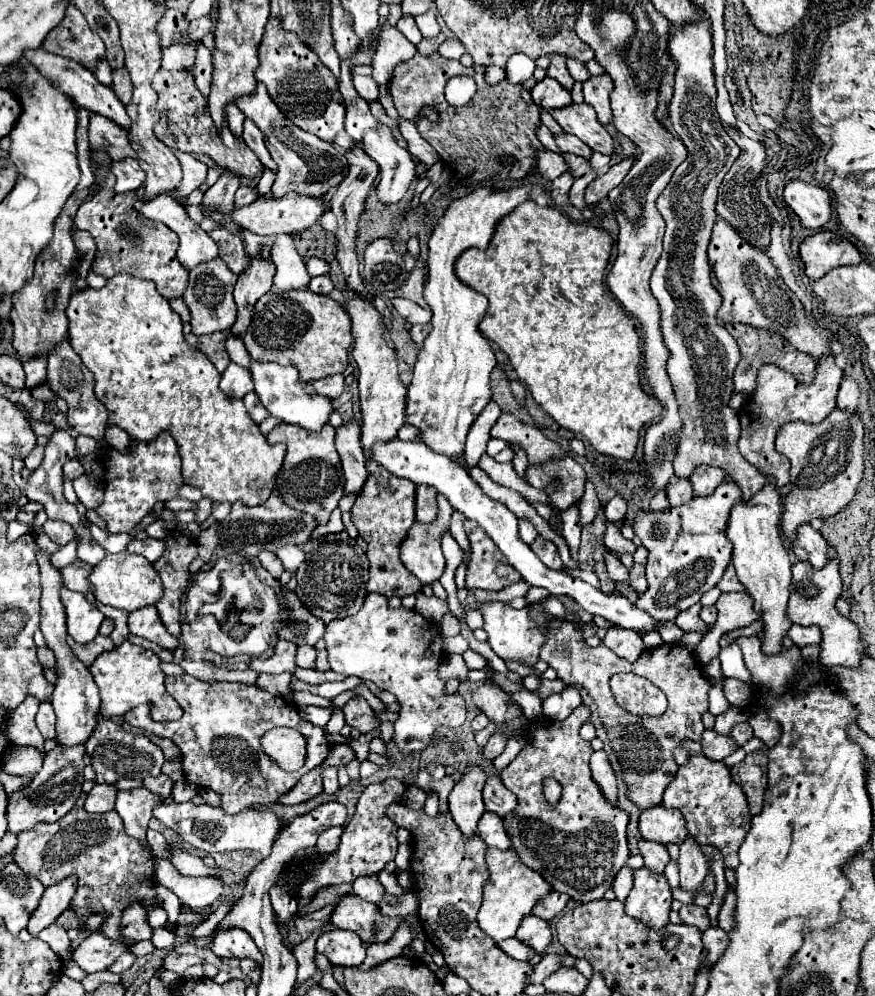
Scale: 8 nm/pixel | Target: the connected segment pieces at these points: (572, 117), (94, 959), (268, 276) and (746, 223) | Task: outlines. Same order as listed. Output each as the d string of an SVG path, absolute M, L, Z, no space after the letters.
M572 103L562 109L552 109L550 113L566 133L582 139L592 151L598 151L602 155L614 153L614 141L608 131L598 123L596 111L590 105Z
M90 935L76 947L72 959L78 963L82 971L96 973L108 969L126 951L128 947L118 941L108 941L108 937Z
M252 261L248 273L244 277L238 277L238 283L234 287L234 301L238 305L238 319L232 325L230 333L240 337L246 333L252 315L254 315L254 305L256 301L268 293L272 287L272 265L268 261Z
M724 125L726 133L734 139L734 143L740 147L740 155L730 167L730 171L724 175L724 181L718 187L718 201L716 201L716 213L724 217L748 243L756 245L758 249L766 249L770 243L770 217L758 197L758 179L764 169L766 161L766 147L762 143L756 143L754 139L748 139L740 129L732 125Z

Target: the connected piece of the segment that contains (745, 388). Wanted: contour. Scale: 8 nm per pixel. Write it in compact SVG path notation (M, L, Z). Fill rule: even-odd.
M728 323L724 325L728 329L728 333L736 339L738 347L740 347L740 363L734 371L734 389L742 391L742 393L752 393L756 387L756 369L768 361L778 365L780 369L786 369L788 373L792 373L798 381L802 383L810 383L814 379L814 369L816 369L816 359L808 353L798 351L796 347L792 347L780 333L772 333L768 329L756 329L752 325L744 325L744 323Z

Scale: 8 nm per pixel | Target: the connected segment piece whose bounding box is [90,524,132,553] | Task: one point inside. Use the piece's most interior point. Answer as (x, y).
(111, 543)

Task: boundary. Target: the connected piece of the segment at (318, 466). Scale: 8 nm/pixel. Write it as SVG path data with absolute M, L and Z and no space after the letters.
M280 423L274 427L266 437L270 444L286 443L286 459L282 463L282 469L276 475L274 481L274 493L292 509L308 513L316 519L318 525L326 525L330 521L330 513L338 507L338 501L342 499L342 469L340 459L334 447L334 427L324 425L320 433L312 433L300 425Z

